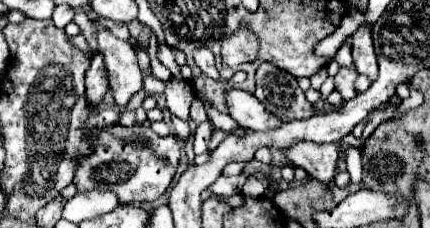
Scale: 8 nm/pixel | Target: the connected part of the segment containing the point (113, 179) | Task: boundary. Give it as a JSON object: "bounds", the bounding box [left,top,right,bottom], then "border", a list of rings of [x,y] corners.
{"bounds":[74,123,180,205],"border":[[[120,123],[102,127],[94,133],[94,151],[82,155],[76,165],[74,185],[78,193],[92,189],[114,191],[120,205],[140,205],[156,201],[170,185],[178,161],[180,161],[180,145],[174,135],[156,135],[150,127],[130,125],[124,127]]]}

